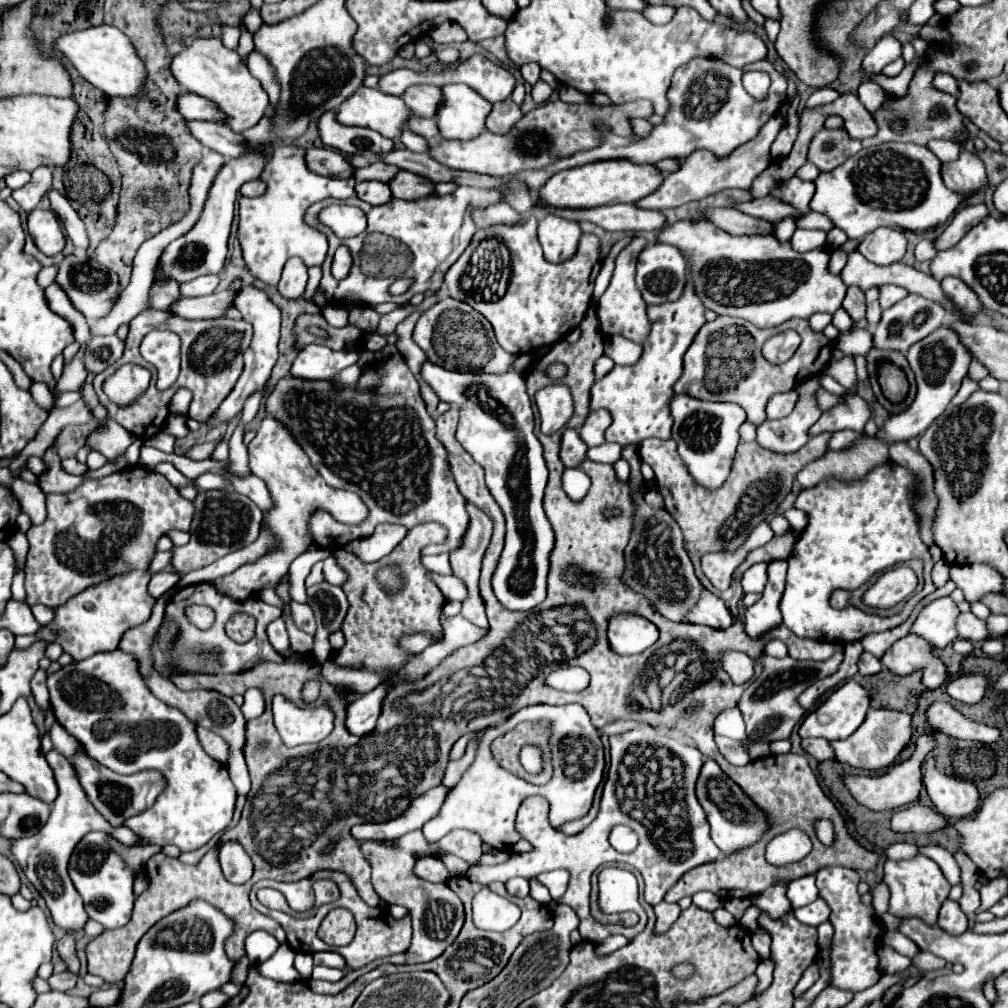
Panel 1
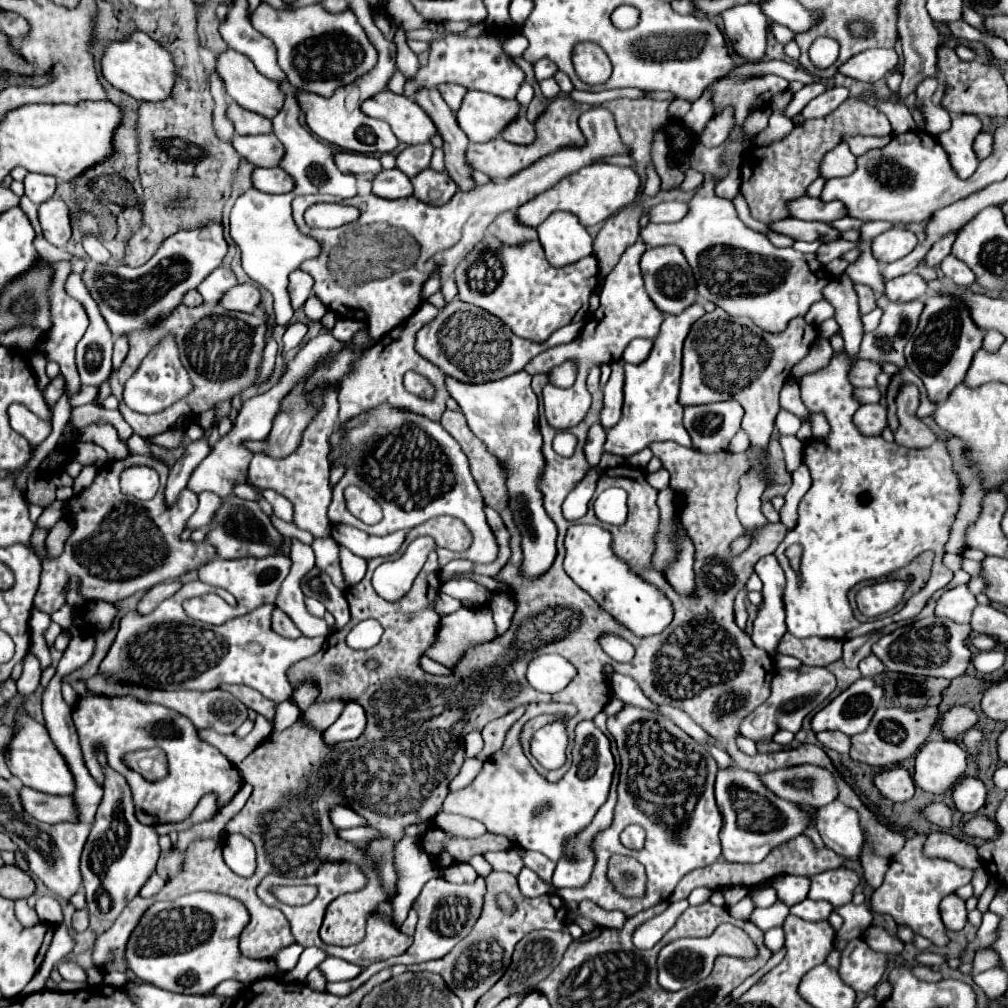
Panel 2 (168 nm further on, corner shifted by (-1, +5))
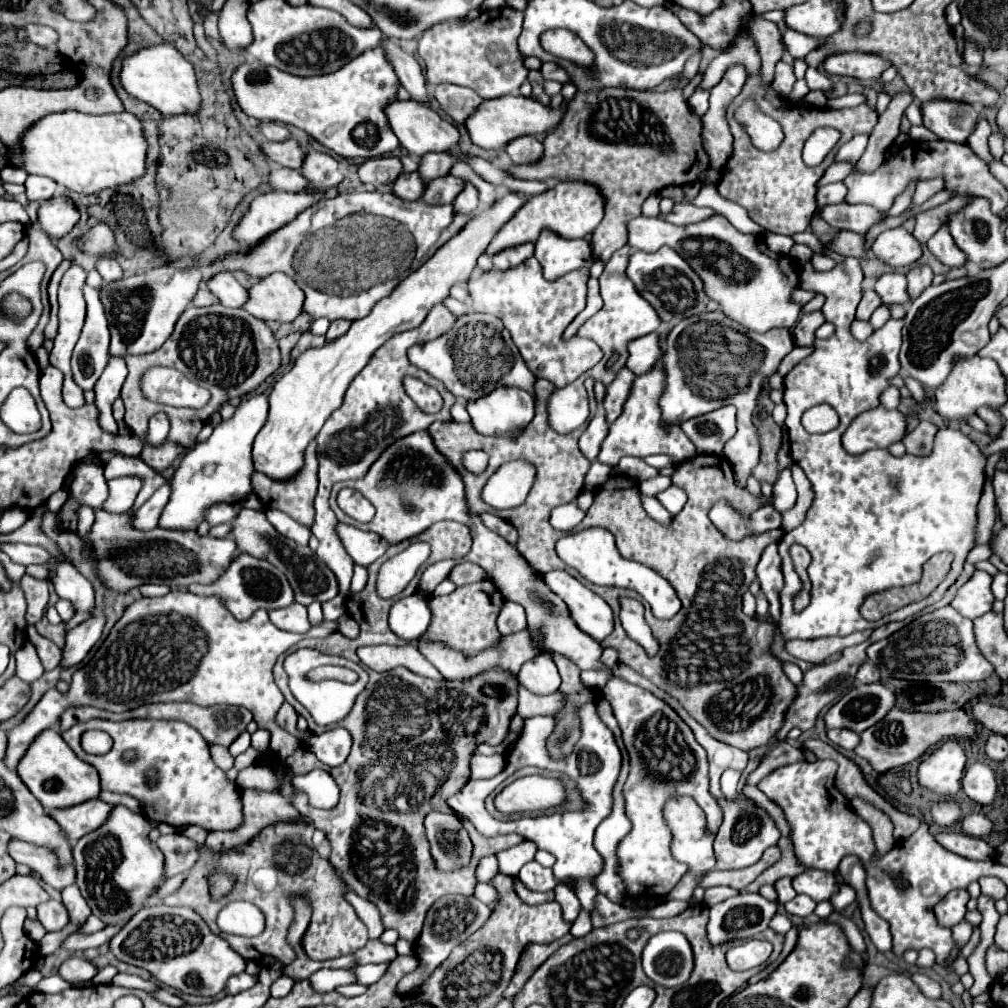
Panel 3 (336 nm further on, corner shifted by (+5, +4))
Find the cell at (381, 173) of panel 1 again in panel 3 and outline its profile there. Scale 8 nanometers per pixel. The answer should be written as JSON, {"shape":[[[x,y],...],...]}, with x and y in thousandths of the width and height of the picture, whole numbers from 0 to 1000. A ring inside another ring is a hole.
{"shape":[[[423,152],[417,156],[415,162],[415,172],[421,180],[438,176],[444,172],[444,168],[450,164],[450,156],[446,156],[444,152]]]}

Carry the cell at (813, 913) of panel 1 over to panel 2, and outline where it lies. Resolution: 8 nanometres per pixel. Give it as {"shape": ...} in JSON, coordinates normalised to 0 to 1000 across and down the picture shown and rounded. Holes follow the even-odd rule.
{"shape":[[[800,891],[800,893],[792,895],[792,897],[788,897],[784,901],[784,905],[798,911],[798,913],[806,913],[806,915],[808,913],[819,913],[823,909],[823,905],[825,905],[825,897],[817,895],[817,893]]]}

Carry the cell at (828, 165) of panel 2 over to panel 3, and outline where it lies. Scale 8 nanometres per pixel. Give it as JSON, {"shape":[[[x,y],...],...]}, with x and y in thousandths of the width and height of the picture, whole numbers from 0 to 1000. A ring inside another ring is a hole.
{"shape":[[[847,134],[841,142],[837,142],[831,152],[829,152],[829,162],[843,162],[845,166],[851,162],[851,158],[855,156],[857,148],[861,142],[861,134]]]}

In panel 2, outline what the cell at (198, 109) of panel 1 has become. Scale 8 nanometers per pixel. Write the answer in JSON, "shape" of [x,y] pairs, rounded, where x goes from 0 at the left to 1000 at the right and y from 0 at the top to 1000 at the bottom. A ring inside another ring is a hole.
{"shape":[[[228,103],[226,107],[226,115],[234,125],[234,131],[238,135],[248,135],[248,133],[270,133],[270,119],[252,113],[248,109],[242,109],[236,103]]]}

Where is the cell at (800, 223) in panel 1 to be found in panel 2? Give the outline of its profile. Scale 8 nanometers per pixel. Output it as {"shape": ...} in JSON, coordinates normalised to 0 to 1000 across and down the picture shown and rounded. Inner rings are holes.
{"shape":[[[838,214],[837,216],[825,220],[823,223],[826,226],[829,226],[830,228],[836,230],[841,229],[843,227],[852,228],[854,224],[858,221],[859,219]]]}

